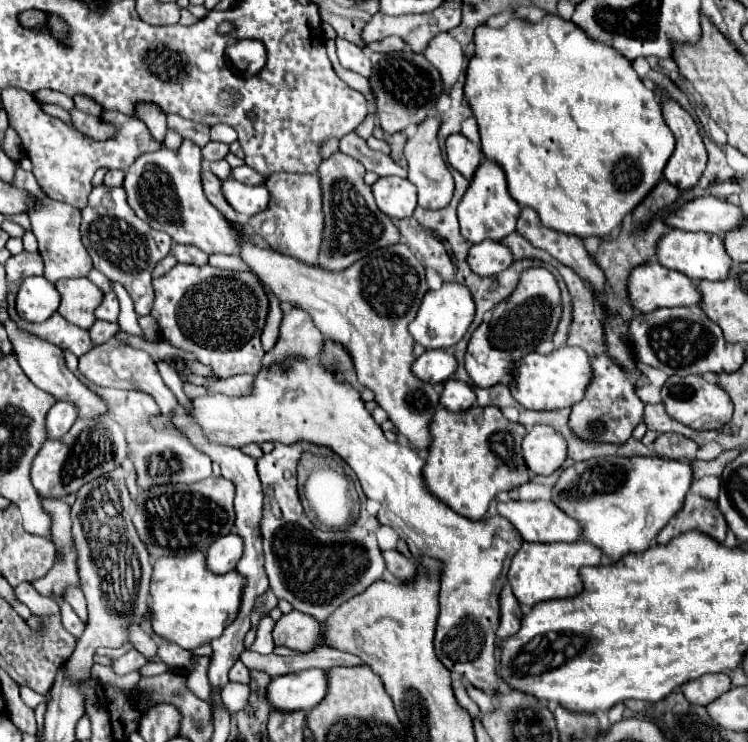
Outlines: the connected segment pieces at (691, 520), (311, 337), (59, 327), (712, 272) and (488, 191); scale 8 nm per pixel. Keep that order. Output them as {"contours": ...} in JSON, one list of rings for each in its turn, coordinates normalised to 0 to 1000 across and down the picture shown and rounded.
{"contours":[[[[920,664],[912,686],[893,702],[893,708],[880,718],[877,732],[888,735],[898,724],[906,724],[917,716],[936,716],[960,732],[968,732],[971,724],[971,702],[963,691],[957,675],[939,673],[936,667]]],[[[390,414],[390,419],[377,430],[372,462],[353,478],[350,495],[377,489],[385,478],[422,487],[430,476],[430,468],[433,451],[425,446],[425,441],[420,441],[414,425],[409,425],[409,419],[404,419],[401,414]]],[[[11,396],[11,422],[13,429],[32,446],[53,451],[53,457],[64,457],[64,462],[78,465],[80,470],[94,470],[102,481],[110,481],[123,470],[123,460],[115,443],[99,441],[83,425],[72,422],[66,430],[53,437],[43,437],[28,430],[21,419],[21,400]]],[[[906,309],[893,311],[880,325],[880,352],[890,363],[914,368],[925,379],[939,379],[939,376],[963,379],[963,376],[971,376],[973,363],[979,360],[979,349],[971,344],[965,322],[960,317],[949,317],[949,314],[917,314],[917,311],[906,311]]],[[[660,217],[644,220],[636,228],[636,233],[612,276],[612,298],[615,298],[618,319],[628,327],[644,327],[647,322],[671,325],[676,317],[690,311],[693,290],[695,290],[695,276],[690,268],[682,265],[671,225],[663,222]]]]}

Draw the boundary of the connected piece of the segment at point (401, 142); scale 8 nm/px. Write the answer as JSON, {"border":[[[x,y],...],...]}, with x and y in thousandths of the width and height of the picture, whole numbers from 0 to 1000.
{"border":[[[527,179],[527,182],[519,182],[516,185],[516,190],[521,193],[521,201],[524,201],[524,206],[521,206],[521,212],[532,220],[532,222],[537,222],[537,225],[543,225],[543,214],[540,214],[540,195],[543,195],[543,190],[545,190],[545,185],[543,185],[543,179]]]}

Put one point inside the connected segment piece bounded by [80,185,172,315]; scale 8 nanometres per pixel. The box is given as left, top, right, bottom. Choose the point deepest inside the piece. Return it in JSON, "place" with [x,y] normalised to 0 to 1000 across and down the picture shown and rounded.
{"place":[168,336]}

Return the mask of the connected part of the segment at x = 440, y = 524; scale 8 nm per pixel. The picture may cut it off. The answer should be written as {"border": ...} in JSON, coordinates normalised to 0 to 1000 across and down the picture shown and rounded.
{"border":[[[382,484],[382,500],[377,495],[361,495],[361,500],[345,500],[340,505],[340,522],[334,532],[324,535],[307,535],[297,530],[278,530],[262,538],[254,538],[254,562],[265,575],[270,575],[270,584],[281,597],[291,600],[307,600],[324,605],[332,597],[356,597],[356,594],[374,594],[374,597],[398,597],[412,594],[420,600],[430,600],[444,605],[449,613],[455,613],[463,627],[476,637],[487,667],[492,673],[508,675],[505,702],[524,710],[548,737],[548,745],[553,751],[559,748],[575,748],[588,756],[594,756],[594,772],[588,780],[588,829],[583,840],[583,858],[580,858],[580,875],[591,896],[612,907],[618,915],[623,915],[628,923],[663,937],[666,934],[666,910],[663,910],[663,845],[666,845],[666,802],[671,788],[676,786],[676,761],[679,753],[695,740],[698,724],[693,716],[668,694],[658,697],[655,702],[628,702],[612,691],[607,691],[602,683],[580,673],[567,651],[564,651],[564,627],[567,619],[535,597],[521,597],[513,586],[508,573],[497,565],[497,559],[489,554],[487,540],[481,538],[479,524],[473,519],[455,513],[447,508],[447,500],[430,492],[414,492],[412,487],[396,487]]]}

